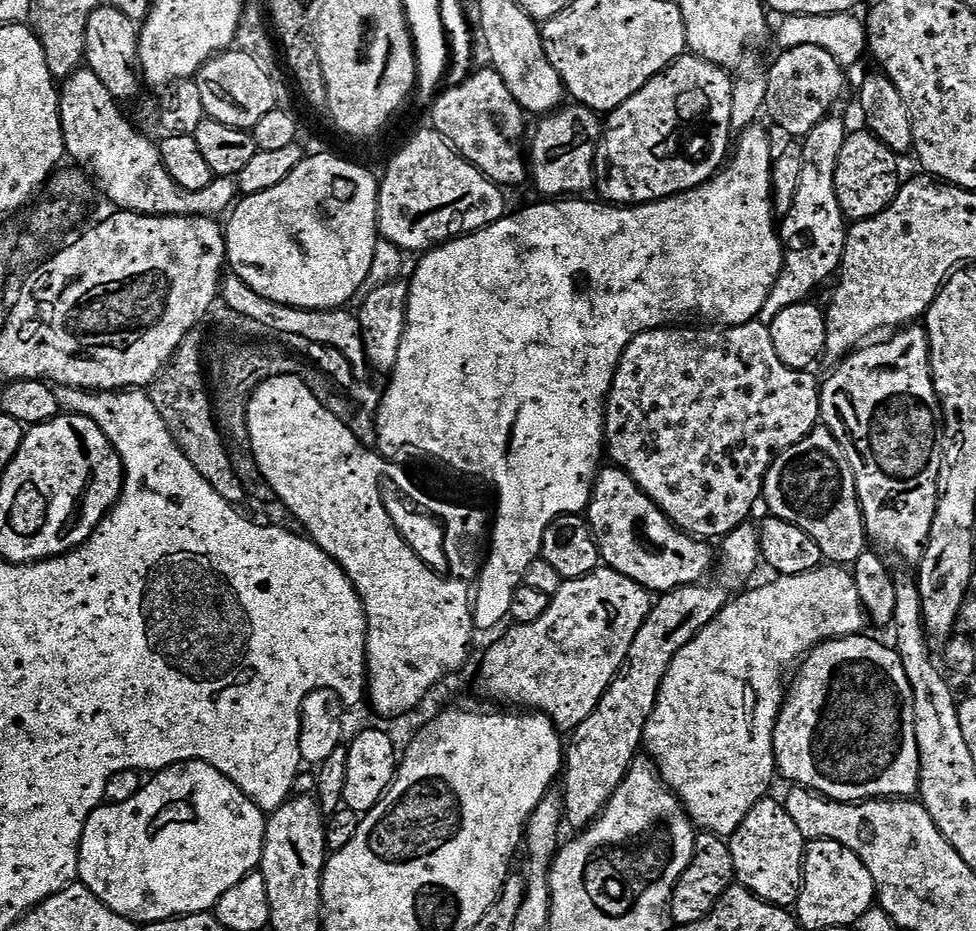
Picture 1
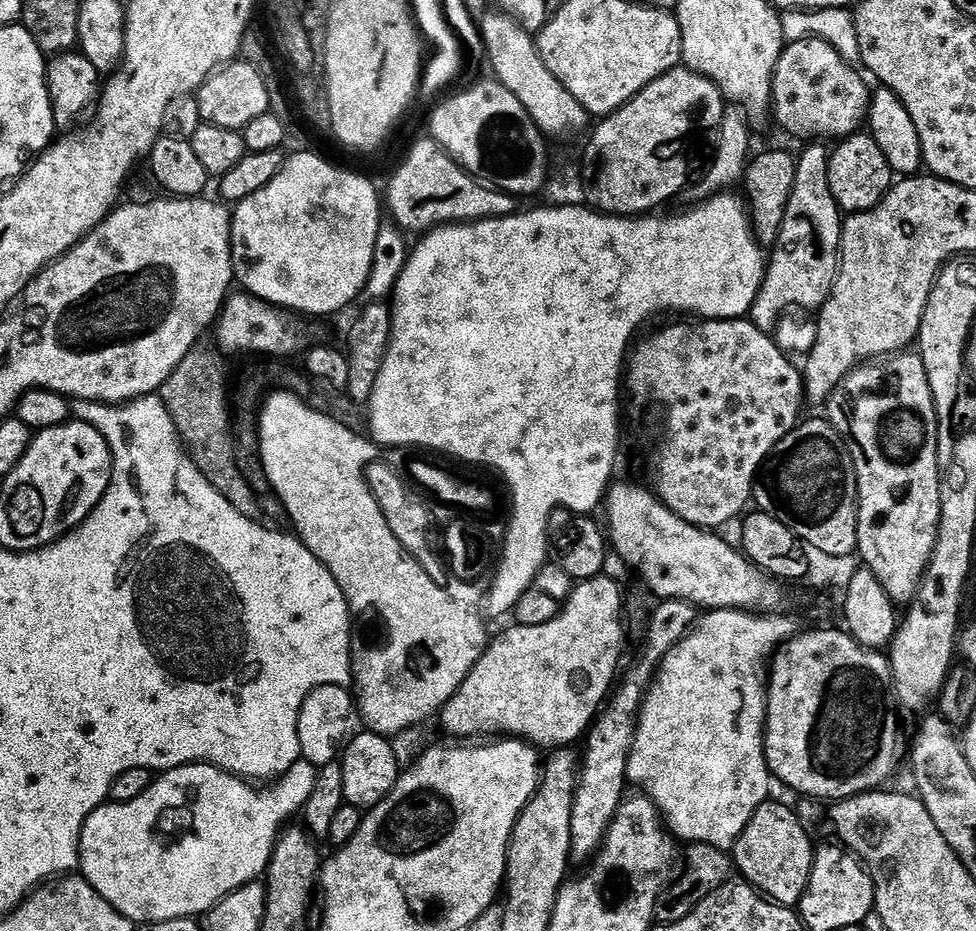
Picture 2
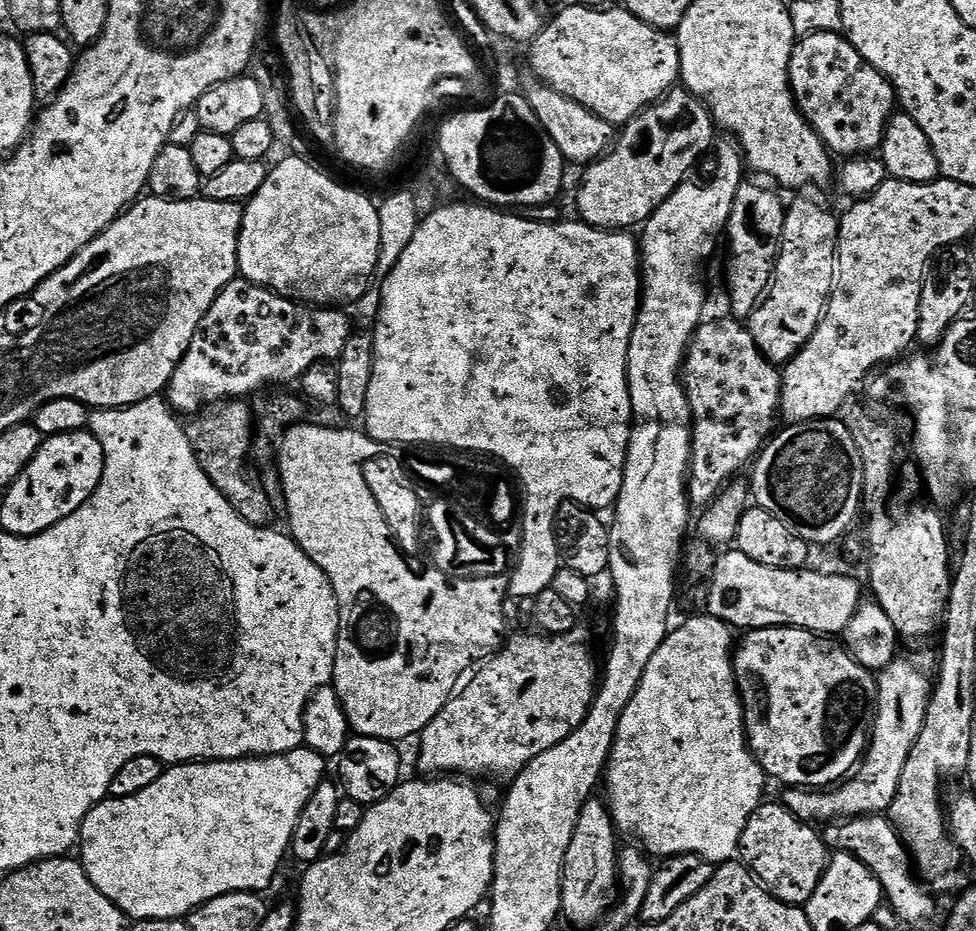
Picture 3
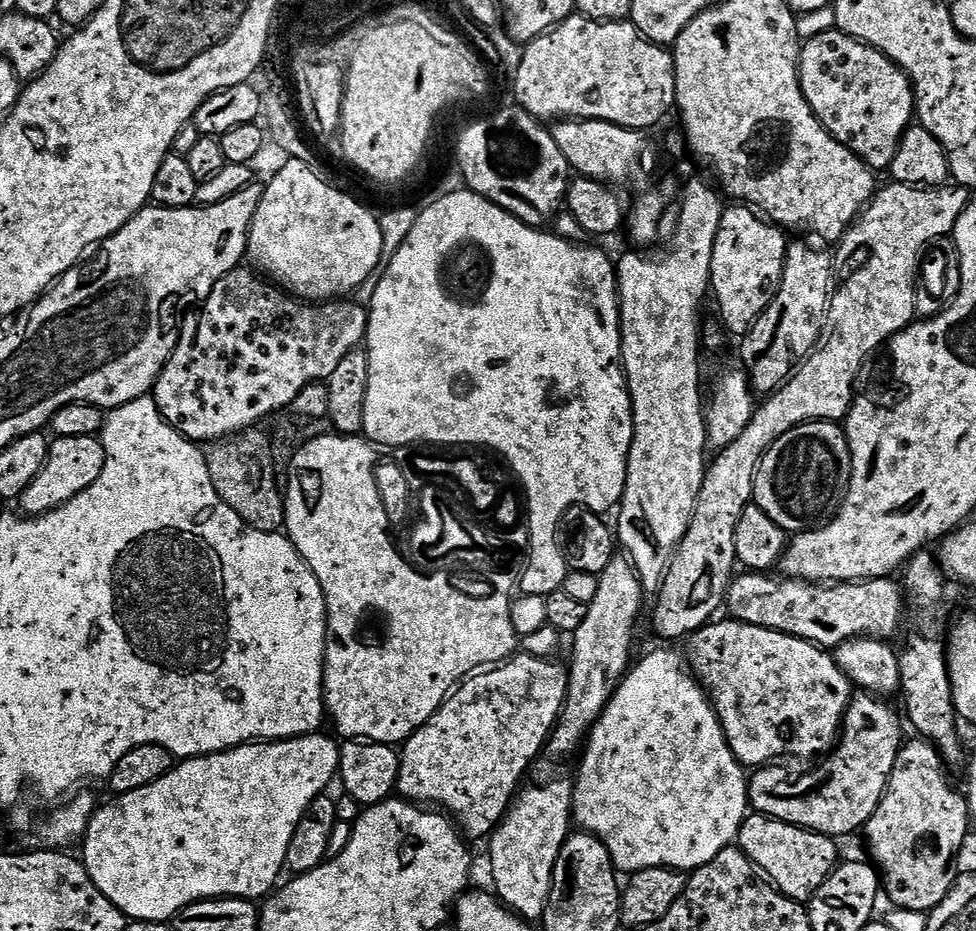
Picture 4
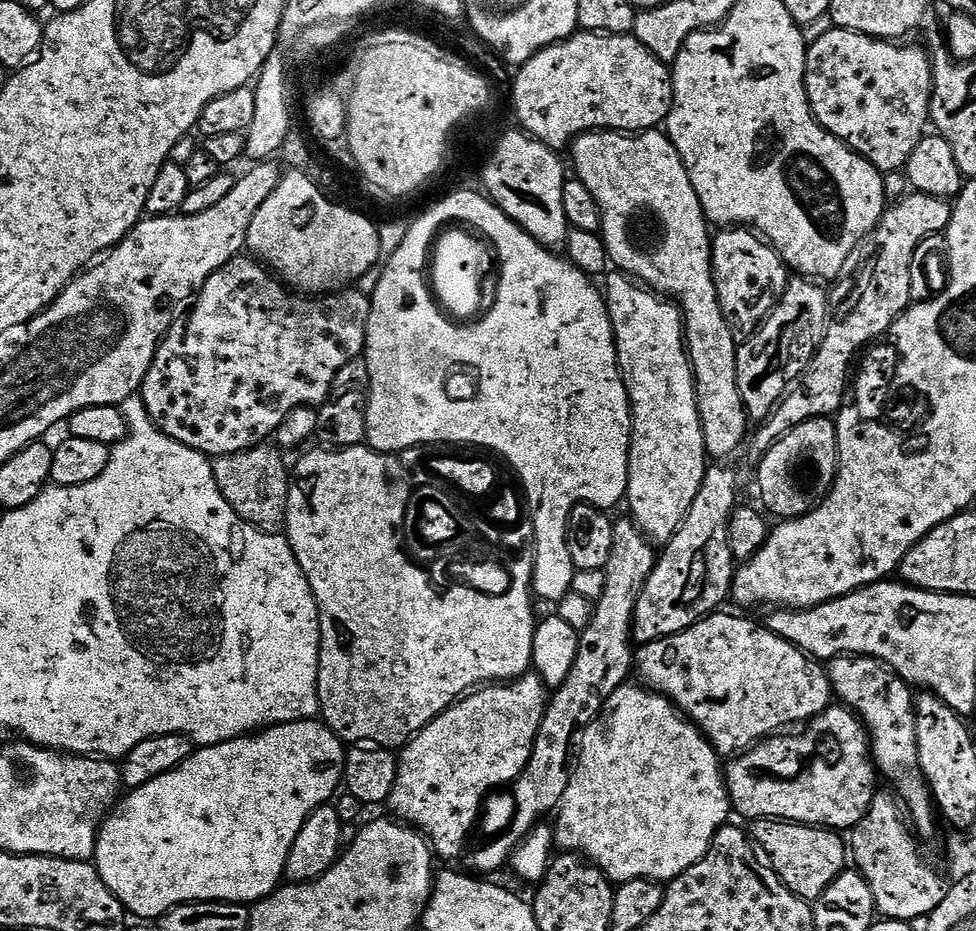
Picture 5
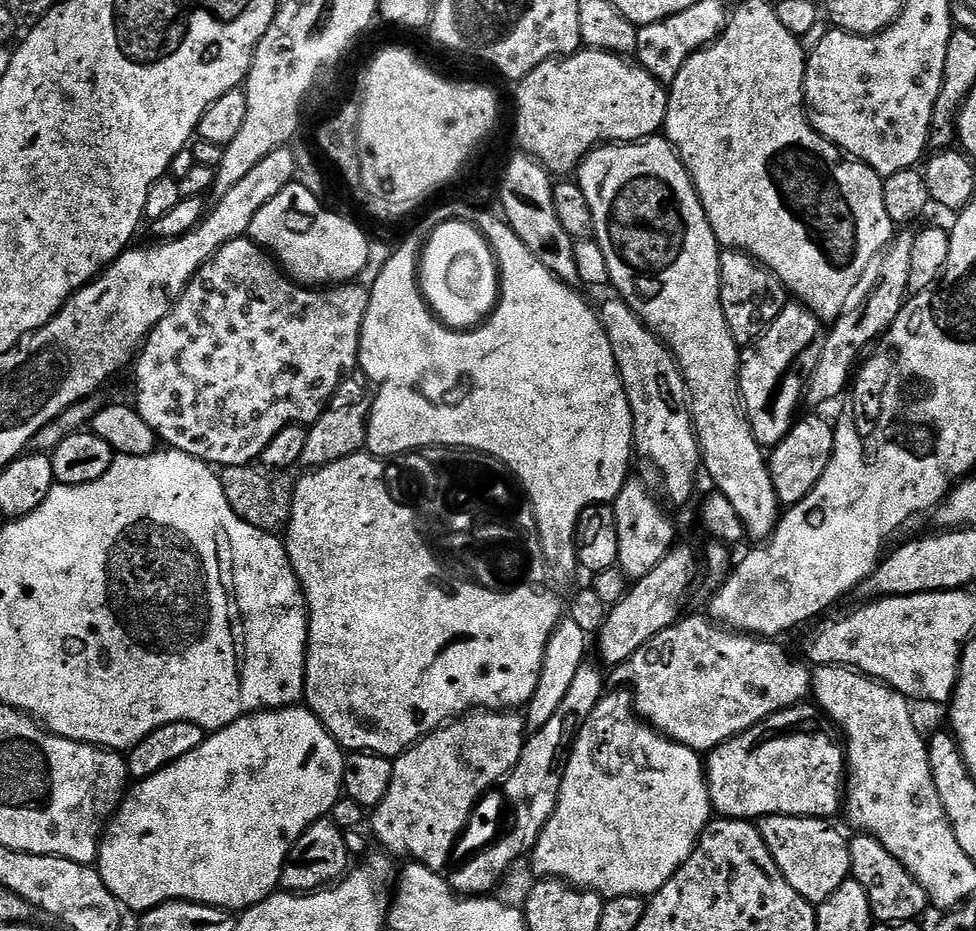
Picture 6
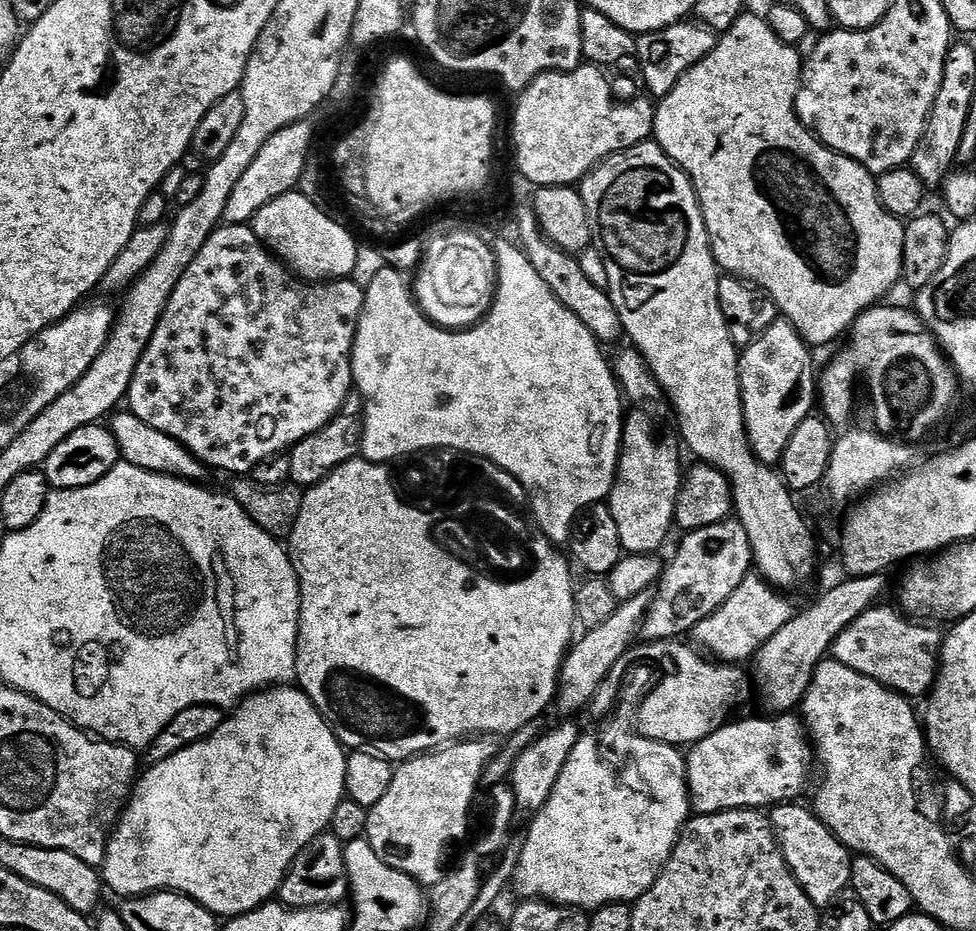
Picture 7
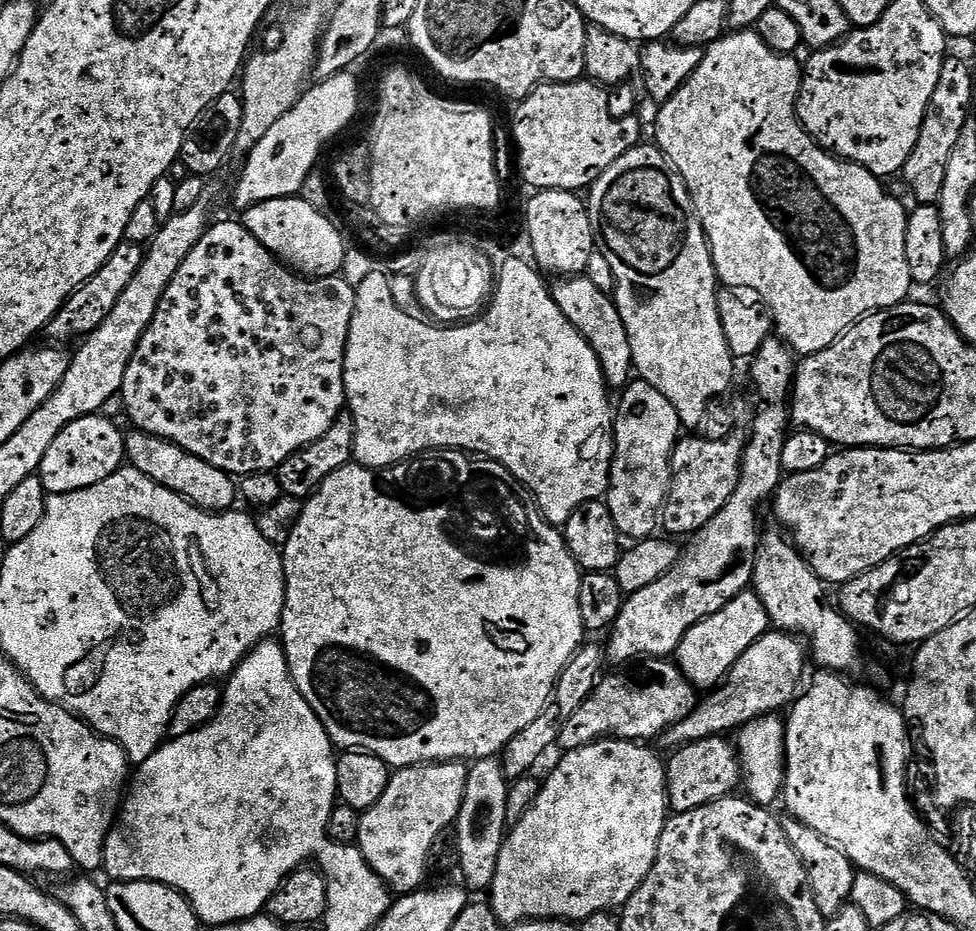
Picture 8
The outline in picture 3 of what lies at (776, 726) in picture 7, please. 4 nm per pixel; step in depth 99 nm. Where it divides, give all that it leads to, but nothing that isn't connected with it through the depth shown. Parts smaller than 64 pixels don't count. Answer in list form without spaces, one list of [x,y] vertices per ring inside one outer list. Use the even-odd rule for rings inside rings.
[[[897,658],[892,665],[879,673],[876,686],[874,719],[870,725],[868,751],[851,776],[831,790],[788,790],[782,803],[798,819],[805,822],[836,822],[851,820],[854,816],[879,816],[898,794],[898,782],[902,782],[902,770],[906,770],[906,758],[922,734],[922,722],[926,722],[926,710],[932,700],[933,681],[912,660]]]

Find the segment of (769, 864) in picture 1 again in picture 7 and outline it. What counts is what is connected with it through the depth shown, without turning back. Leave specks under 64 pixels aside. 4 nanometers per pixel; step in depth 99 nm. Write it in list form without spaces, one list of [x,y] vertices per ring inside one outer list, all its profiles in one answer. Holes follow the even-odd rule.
[[[803,803],[778,804],[771,809],[770,819],[780,853],[794,878],[802,886],[806,898],[817,909],[827,909],[849,891],[852,882],[853,853],[828,829],[811,807],[803,808]]]

